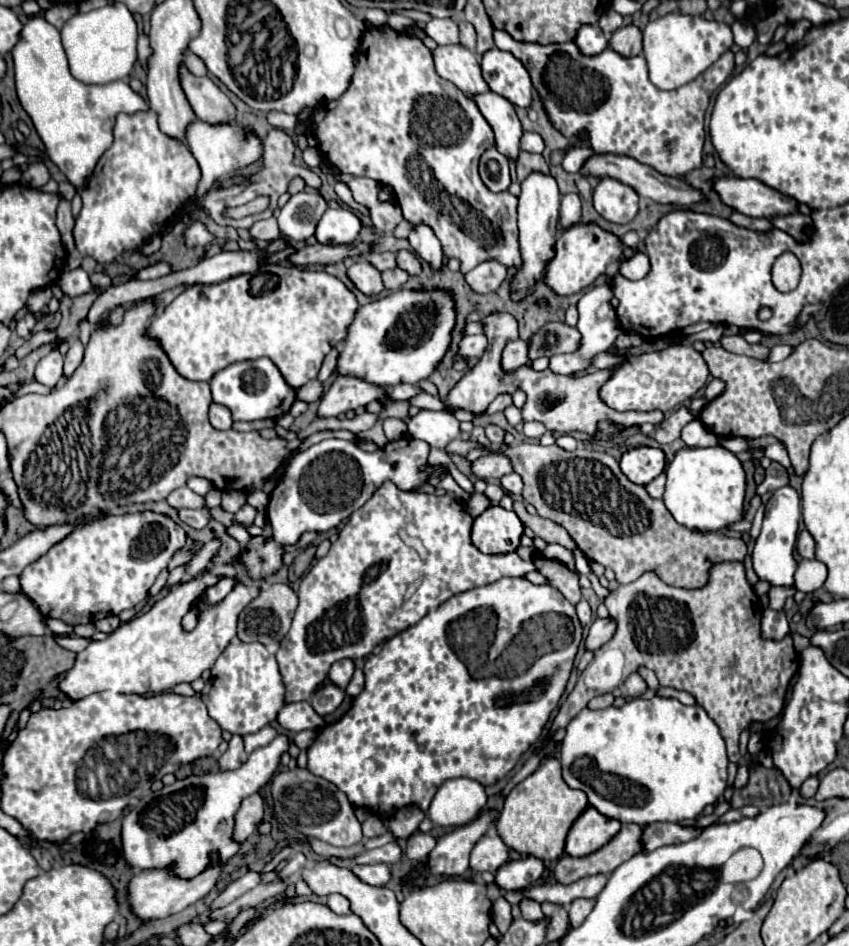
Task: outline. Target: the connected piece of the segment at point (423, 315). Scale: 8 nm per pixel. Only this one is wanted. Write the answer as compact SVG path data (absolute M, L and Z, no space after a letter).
M396 290L394 294L358 308L344 348L338 356L340 374L362 376L376 386L398 382L416 384L428 378L448 350L454 328L454 302L448 292Z

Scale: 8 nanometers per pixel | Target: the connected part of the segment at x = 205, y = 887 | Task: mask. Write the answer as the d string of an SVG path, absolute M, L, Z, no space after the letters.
M216 864L212 868L206 868L202 874L194 876L190 880L170 876L168 870L142 870L142 872L136 872L132 876L132 880L128 882L130 910L134 912L134 916L138 916L144 922L154 920L154 918L168 918L170 914L182 912L186 906L190 906L196 900L204 898L214 888L218 874L220 874L220 866L216 866Z

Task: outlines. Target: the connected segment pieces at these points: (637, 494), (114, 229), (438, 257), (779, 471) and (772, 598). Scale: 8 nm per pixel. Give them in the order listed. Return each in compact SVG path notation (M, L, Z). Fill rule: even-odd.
M524 442L512 444L496 454L510 456L514 472L524 482L522 498L536 506L542 518L564 526L590 560L612 568L620 584L634 582L646 570L656 570L670 586L702 588L712 562L744 560L746 556L746 544L740 538L682 528L670 516L664 502L650 498L644 486L632 484L622 474L618 460L606 452L582 446L566 452L556 444L542 446Z
M152 108L136 114L118 114L114 126L114 144L102 154L102 158L94 168L92 178L80 192L84 206L74 226L74 240L78 252L82 256L96 258L98 264L108 264L116 260L122 252L136 250L150 236L150 226L152 234L160 232L164 222L196 194L198 180L200 180L200 166L190 154L188 146L182 140L166 136L158 128L158 116L154 116Z
M424 224L414 226L412 232L410 232L408 242L410 242L412 252L414 252L422 262L426 262L432 270L440 270L440 268L442 268L442 260L444 260L442 248L440 248L438 238L434 236L434 232L432 232L428 226L424 226Z
M772 462L772 464L768 466L768 470L766 470L764 482L756 486L756 494L762 496L762 494L766 494L768 490L774 492L774 490L778 490L778 488L782 488L782 486L786 486L786 484L788 484L786 468L784 468L782 464L778 464L778 462Z
M772 586L768 592L768 608L772 610L784 610L784 602L790 595L796 593L795 588L780 588L780 586Z

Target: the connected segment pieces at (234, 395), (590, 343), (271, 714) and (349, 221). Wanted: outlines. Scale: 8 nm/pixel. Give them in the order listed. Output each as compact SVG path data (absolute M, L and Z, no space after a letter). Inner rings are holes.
M256 358L234 362L224 370L216 372L210 380L212 398L216 404L226 406L234 420L258 420L258 418L278 418L290 410L296 398L296 390L288 386L280 370L270 358Z
M598 284L598 286L592 286L588 288L582 298L578 300L577 309L580 318L578 318L578 332L582 334L582 340L578 344L578 348L570 354L558 354L558 356L552 356L550 358L550 370L554 374L564 374L564 376L574 376L576 372L582 372L586 368L592 366L592 360L596 354L600 352L606 352L612 348L616 336L620 334L620 324L618 324L618 318L616 318L616 312L610 304L612 300L612 290L608 284Z
M230 644L220 654L210 672L212 676L200 696L208 708L210 718L214 718L218 726L230 734L246 736L262 730L276 720L278 712L286 704L286 688L282 684L278 662L264 644Z
M328 208L318 222L314 236L320 244L350 244L350 240L356 240L362 226L362 220L348 208Z

